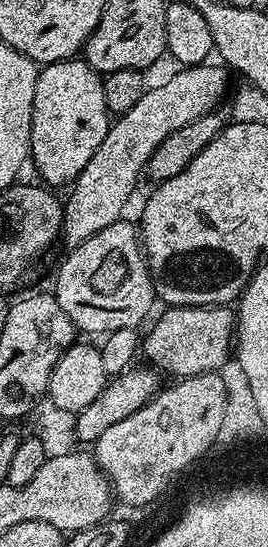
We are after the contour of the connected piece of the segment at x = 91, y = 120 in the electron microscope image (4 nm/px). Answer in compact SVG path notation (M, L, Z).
M83 59L55 61L52 65L44 65L39 69L37 91L33 91L33 119L31 120L31 152L30 160L35 161L35 169L44 177L48 186L70 186L83 168L93 159L93 151L101 147L101 139L105 139L109 128L109 114L105 103L103 77L96 73L92 65Z

